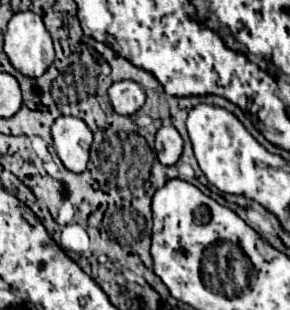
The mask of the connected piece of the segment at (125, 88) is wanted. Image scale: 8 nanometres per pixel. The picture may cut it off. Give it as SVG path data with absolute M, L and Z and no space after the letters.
M119 81L109 87L109 99L115 113L135 115L145 103L145 93L135 81Z

